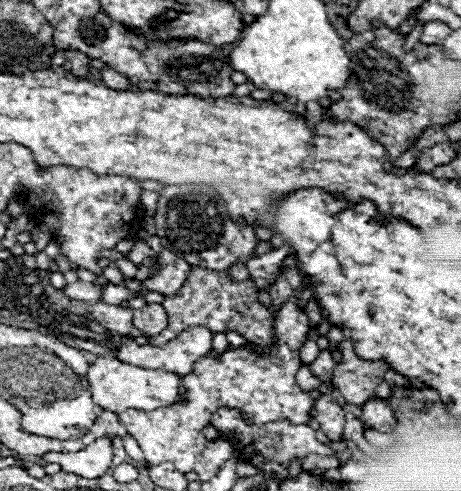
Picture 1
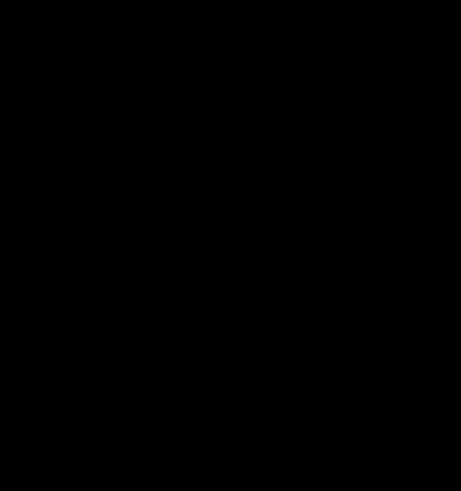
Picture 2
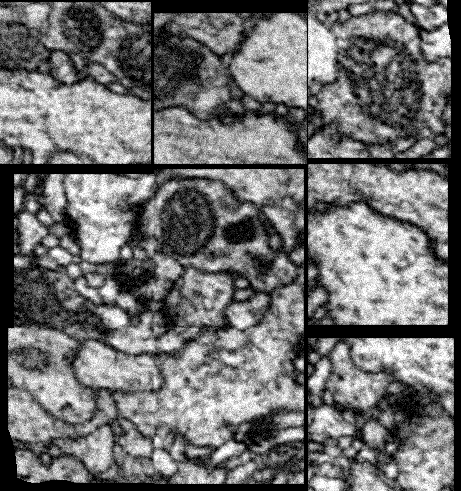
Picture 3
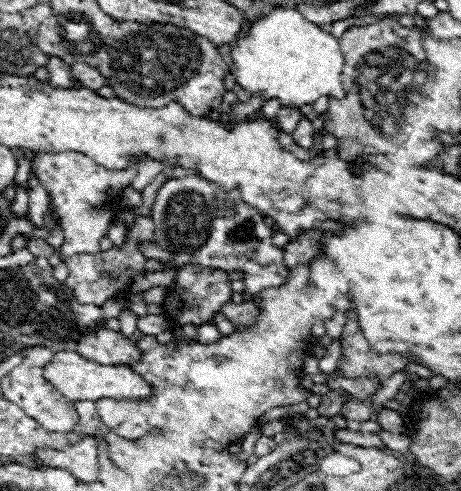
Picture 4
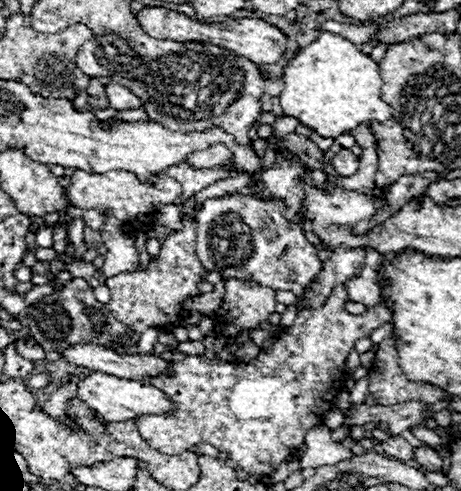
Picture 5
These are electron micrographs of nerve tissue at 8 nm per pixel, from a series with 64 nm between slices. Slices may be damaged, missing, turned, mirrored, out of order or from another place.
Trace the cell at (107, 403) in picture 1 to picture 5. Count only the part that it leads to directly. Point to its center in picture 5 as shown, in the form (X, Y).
(115, 399)

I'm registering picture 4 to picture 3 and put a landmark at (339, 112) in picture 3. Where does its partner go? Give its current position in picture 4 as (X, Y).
(345, 124)

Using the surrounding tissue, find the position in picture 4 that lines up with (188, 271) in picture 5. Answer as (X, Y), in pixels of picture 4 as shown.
(146, 248)

